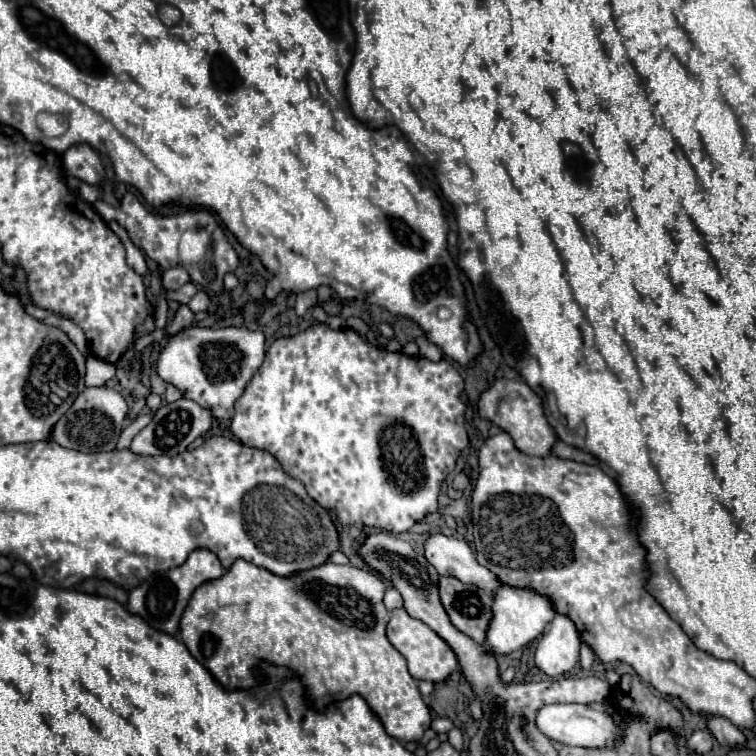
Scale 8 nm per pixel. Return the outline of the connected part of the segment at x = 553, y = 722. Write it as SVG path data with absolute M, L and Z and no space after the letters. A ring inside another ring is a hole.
M543 705L535 715L535 725L549 739L575 747L607 747L613 743L613 735L621 733L613 727L613 719L605 719L601 711L593 711L587 705Z

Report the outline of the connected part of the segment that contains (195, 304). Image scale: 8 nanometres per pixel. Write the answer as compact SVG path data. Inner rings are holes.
M199 291L199 293L191 299L189 307L191 307L195 313L199 313L199 311L207 311L207 309L211 307L211 297L209 297L205 291Z

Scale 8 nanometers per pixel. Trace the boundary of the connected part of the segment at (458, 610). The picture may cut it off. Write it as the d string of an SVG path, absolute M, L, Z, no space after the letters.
M453 577L439 579L439 599L451 623L475 643L485 641L485 629L491 619L491 593L465 585Z

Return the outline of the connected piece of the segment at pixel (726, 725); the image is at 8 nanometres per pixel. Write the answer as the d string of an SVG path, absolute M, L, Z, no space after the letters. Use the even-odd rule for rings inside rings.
M707 717L707 727L723 747L733 747L745 741L745 735L725 717Z

